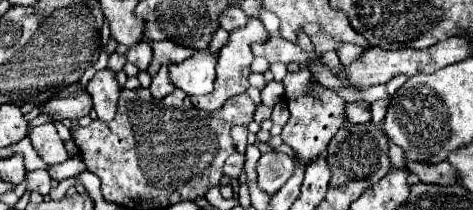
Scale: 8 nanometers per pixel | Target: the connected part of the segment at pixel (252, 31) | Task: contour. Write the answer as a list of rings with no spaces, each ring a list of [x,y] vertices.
[[[251,18],[247,26],[239,28],[239,30],[233,30],[231,36],[229,36],[229,42],[225,44],[225,48],[221,48],[219,52],[219,72],[217,72],[217,80],[215,80],[215,90],[211,94],[205,94],[205,96],[191,96],[191,104],[195,104],[195,108],[201,108],[201,110],[217,110],[221,108],[231,96],[237,96],[237,94],[243,94],[245,88],[247,88],[247,76],[251,72],[251,62],[253,62],[253,54],[251,54],[251,44],[253,42],[263,42],[267,38],[267,30],[265,26]]]

